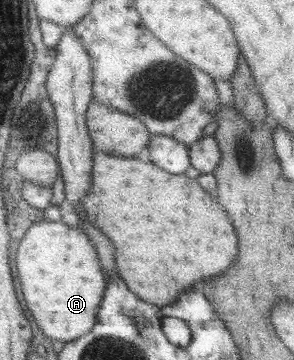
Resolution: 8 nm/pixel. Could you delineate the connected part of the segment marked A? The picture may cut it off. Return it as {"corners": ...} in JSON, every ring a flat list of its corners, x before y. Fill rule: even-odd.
{"corners":[[42,220,32,226,17,253,27,306,49,339,64,343,77,340,95,328,105,300,109,284,102,260,85,230,62,221]]}

